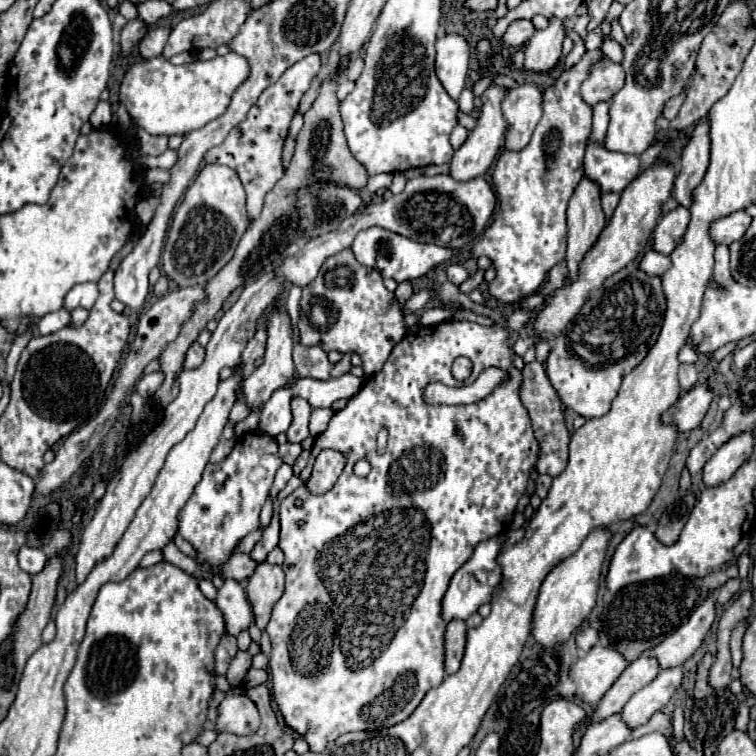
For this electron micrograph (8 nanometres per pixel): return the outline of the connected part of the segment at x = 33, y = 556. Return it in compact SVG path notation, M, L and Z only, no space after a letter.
M25 545L21 547L21 551L19 551L19 567L23 571L27 571L29 575L37 575L37 573L41 573L45 569L45 565L47 565L47 557L45 557L43 551L37 551L37 549L25 547Z

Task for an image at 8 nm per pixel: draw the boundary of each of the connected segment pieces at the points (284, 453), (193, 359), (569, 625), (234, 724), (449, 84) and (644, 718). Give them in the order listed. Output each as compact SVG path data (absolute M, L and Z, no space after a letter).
M285 443L285 445L279 445L279 455L281 455L281 459L287 463L287 465L293 465L295 463L295 459L301 455L301 445L297 445L297 443Z
M193 343L191 349L187 351L187 357L185 357L185 367L187 369L197 369L205 359L205 349L199 345L199 343Z
M607 527L593 529L577 553L561 561L543 581L537 597L537 605L533 611L533 637L543 647L553 647L557 643L565 643L571 633L587 619L597 603L599 577L605 561L605 553L609 547L611 531Z
M239 689L227 691L225 699L219 705L217 729L223 733L251 735L259 727L259 711L251 699L239 695Z
M443 35L437 39L437 77L441 79L445 91L453 97L459 99L467 71L469 71L469 57L471 57L471 47L465 41L463 35Z
M683 667L661 669L661 673L655 677L655 681L651 681L643 689L639 689L627 701L627 705L621 711L625 723L629 723L631 729L647 723L653 713L661 711L669 703L669 699L679 689L681 681L683 681Z

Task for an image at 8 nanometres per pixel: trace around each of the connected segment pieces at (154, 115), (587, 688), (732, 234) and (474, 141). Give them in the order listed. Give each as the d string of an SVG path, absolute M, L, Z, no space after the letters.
M235 51L227 53L225 57L215 57L211 61L193 61L179 67L169 63L169 59L163 55L131 65L121 81L119 101L145 131L133 123L133 133L123 135L139 143L137 151L141 155L161 155L167 149L167 135L191 133L221 117L231 103L231 95L249 77L249 71L249 61Z
M595 645L583 659L573 665L571 677L577 685L577 697L581 701L597 705L627 665L629 663L619 651Z
M737 211L733 215L727 215L725 219L717 219L717 223L713 223L711 227L711 239L715 243L731 245L733 241L745 235L749 223L751 223L751 217L745 211Z
M491 85L483 95L481 95L481 101L483 101L483 111L481 111L481 117L479 117L479 125L469 131L469 137L467 141L455 151L453 159L451 159L451 171L449 175L457 181L469 181L469 179L475 179L475 177L481 177L489 171L491 163L495 161L501 145L503 145L503 135L507 131L507 125L505 125L505 119L503 119L503 113L501 113L501 99L505 97L505 87L497 87L497 85Z

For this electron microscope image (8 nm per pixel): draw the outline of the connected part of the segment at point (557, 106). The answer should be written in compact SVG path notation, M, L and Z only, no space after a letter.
M593 49L577 65L563 69L559 79L541 91L543 117L529 145L519 153L503 151L497 159L493 185L501 213L473 247L473 257L487 255L497 267L497 277L489 283L489 293L503 303L519 303L533 295L543 285L549 269L565 259L565 213L575 187L583 179L583 155L593 113L581 99L579 89L599 59L603 59L603 53Z

